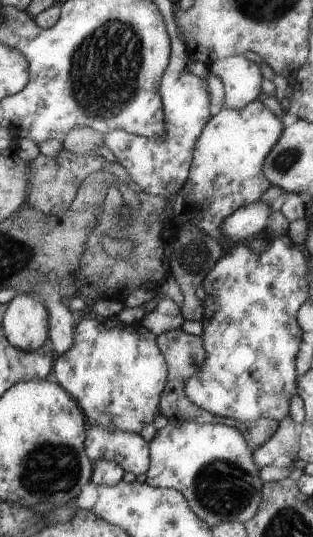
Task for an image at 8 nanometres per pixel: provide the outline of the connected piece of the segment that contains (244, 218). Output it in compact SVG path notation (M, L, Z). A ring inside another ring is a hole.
M261 200L243 206L222 224L222 233L229 238L229 244L246 242L251 236L262 236L272 211L271 205Z

